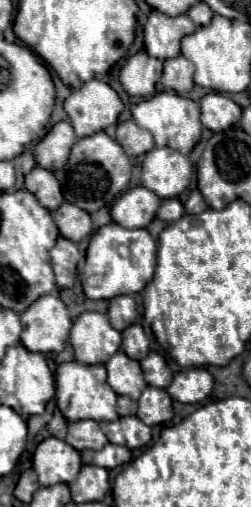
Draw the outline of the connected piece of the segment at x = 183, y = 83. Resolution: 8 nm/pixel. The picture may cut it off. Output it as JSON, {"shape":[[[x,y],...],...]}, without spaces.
{"shape":[[[183,55],[167,59],[163,77],[161,77],[161,85],[177,93],[187,93],[193,89],[193,73],[195,73],[195,65]]]}

